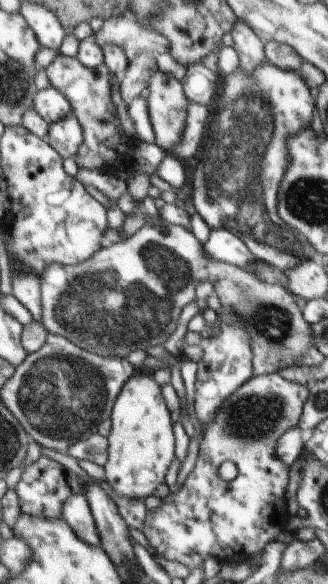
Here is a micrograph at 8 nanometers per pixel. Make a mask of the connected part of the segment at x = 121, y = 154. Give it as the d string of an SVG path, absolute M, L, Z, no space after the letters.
M59 54L55 60L46 68L47 76L51 86L59 89L70 101L73 106L73 114L82 126L82 131L85 133L85 142L82 143L78 154L73 158L80 169L95 169L112 171L113 173L125 173L133 168L135 160L133 158L133 144L119 140L121 138L120 121L117 118L117 108L111 100L111 72L107 70L105 63L96 66L95 68L87 68L76 56L68 57Z

